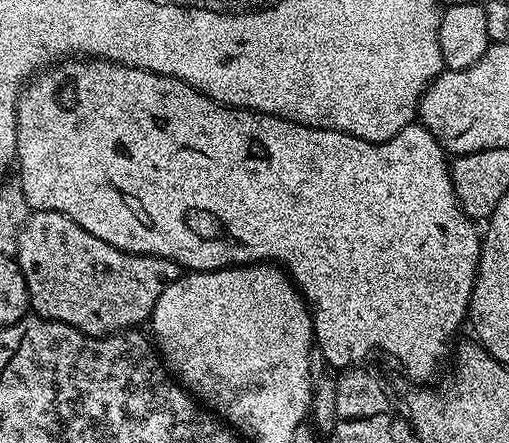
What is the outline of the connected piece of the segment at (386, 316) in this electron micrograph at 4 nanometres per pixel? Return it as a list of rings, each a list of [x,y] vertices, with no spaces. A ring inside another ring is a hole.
[[[69,57],[64,61],[58,62],[56,65],[36,74],[28,83],[25,84],[25,90],[22,91],[19,101],[17,102],[17,162],[16,166],[21,167],[19,178],[21,188],[23,189],[23,197],[27,201],[27,205],[33,211],[54,211],[55,213],[63,213],[67,217],[71,217],[71,221],[75,221],[75,225],[79,225],[83,229],[87,229],[87,233],[91,233],[91,237],[99,237],[99,241],[107,241],[107,245],[115,245],[120,251],[126,251],[132,255],[154,255],[160,259],[169,259],[178,267],[186,272],[191,271],[218,271],[224,267],[244,267],[247,263],[272,263],[284,269],[289,278],[297,285],[301,296],[305,298],[309,304],[309,314],[313,317],[313,337],[315,340],[316,350],[321,350],[321,355],[336,369],[344,369],[354,365],[364,364],[368,355],[373,355],[376,351],[382,351],[385,355],[390,355],[393,359],[401,362],[401,367],[413,379],[421,379],[417,381],[429,381],[433,374],[437,371],[437,366],[441,363],[441,358],[445,354],[450,354],[451,348],[454,346],[453,338],[457,335],[457,330],[461,327],[461,322],[466,322],[469,313],[469,302],[471,301],[471,293],[475,285],[475,277],[477,276],[477,266],[479,265],[479,257],[481,256],[482,232],[479,230],[478,224],[466,215],[465,210],[459,205],[459,201],[455,197],[455,189],[451,181],[450,160],[447,158],[447,152],[441,146],[441,142],[437,140],[420,122],[414,121],[409,123],[403,129],[399,129],[399,133],[395,137],[391,137],[382,143],[368,143],[359,137],[351,137],[347,133],[339,133],[338,131],[328,131],[327,129],[315,129],[314,127],[304,127],[295,121],[287,121],[280,119],[274,115],[264,115],[258,111],[246,111],[243,107],[226,107],[223,103],[216,103],[211,97],[201,95],[191,85],[187,85],[183,81],[179,81],[175,77],[167,77],[159,73],[151,73],[150,71],[141,71],[137,67],[127,67],[124,63],[113,63],[109,59],[94,59],[92,57]]]

